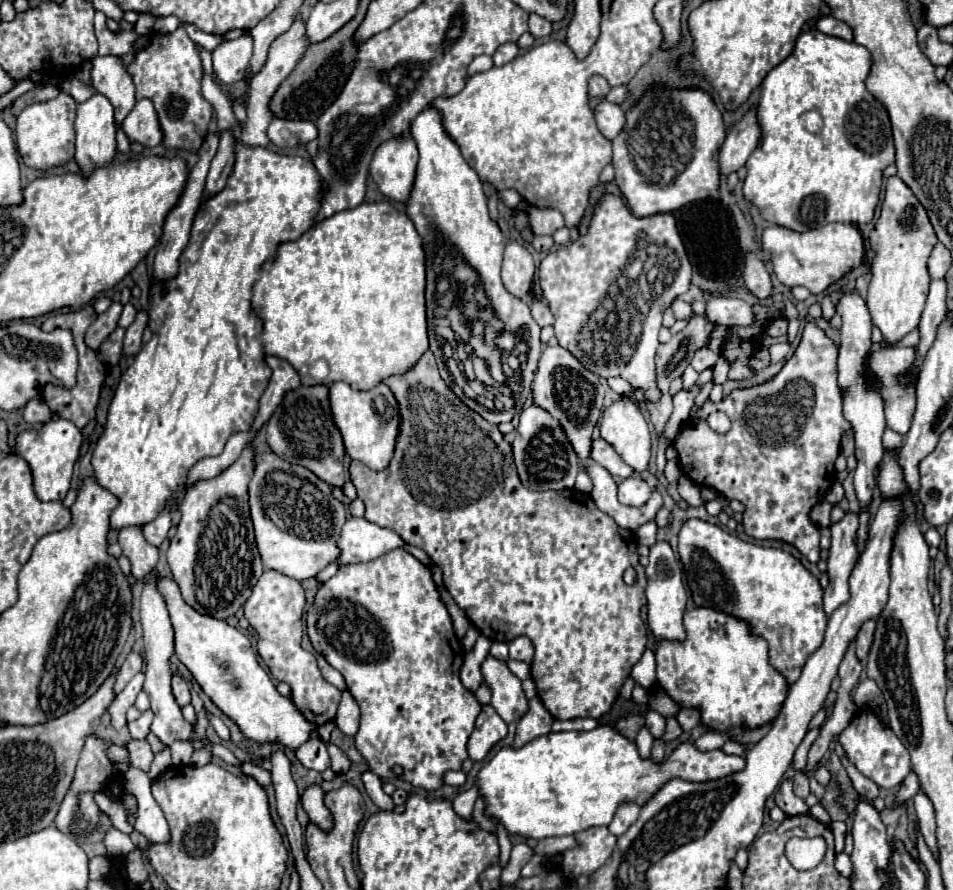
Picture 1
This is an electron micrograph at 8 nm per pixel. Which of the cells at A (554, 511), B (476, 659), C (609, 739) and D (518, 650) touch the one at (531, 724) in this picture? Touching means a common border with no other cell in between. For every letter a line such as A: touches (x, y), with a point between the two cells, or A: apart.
A: touches (545, 707)
B: apart
C: touches (531, 739)
D: apart

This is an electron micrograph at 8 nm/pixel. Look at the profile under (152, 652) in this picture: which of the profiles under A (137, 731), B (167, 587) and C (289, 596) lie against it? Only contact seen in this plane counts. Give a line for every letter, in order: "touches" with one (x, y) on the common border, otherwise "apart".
A: touches (152, 719)
B: touches (168, 613)
C: apart

